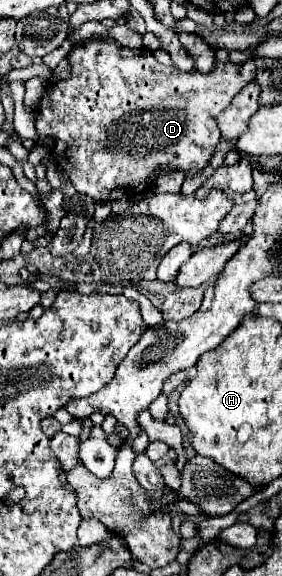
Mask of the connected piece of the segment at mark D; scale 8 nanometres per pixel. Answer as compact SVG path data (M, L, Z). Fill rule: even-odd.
M95 38L95 40L85 40L85 42L81 42L81 44L75 44L75 46L71 48L71 52L69 52L67 58L69 58L69 64L71 64L71 68L73 68L73 70L71 70L71 78L69 78L69 80L63 80L63 82L53 82L53 84L47 88L47 92L43 94L41 104L39 104L37 134L39 134L41 138L45 138L45 136L55 138L55 148L61 148L61 150L53 150L53 152L51 152L51 154L53 154L53 160L55 160L59 166L63 166L65 174L69 176L69 180L73 182L73 186L75 186L77 192L83 192L83 194L91 196L91 198L97 200L97 202L121 200L121 198L133 196L133 192L139 194L139 192L151 188L151 184L153 184L153 180L155 180L157 176L165 174L165 172L171 172L171 170L183 170L187 176L199 174L199 172L207 166L207 162L209 162L209 158L213 156L215 146L217 146L217 142L219 142L219 138L221 138L219 126L217 126L217 120L215 120L217 114L219 114L223 108L227 108L227 106L231 104L233 96L235 96L243 86L247 86L251 80L255 80L255 62L253 62L253 60L247 60L247 62L243 62L243 64L233 64L233 62L221 64L221 62L215 62L213 70L207 72L207 74L201 74L201 72L197 72L197 70L195 70L195 72L181 72L181 70L177 70L175 66L163 66L163 64L159 64L147 48L135 48L135 50L131 50L131 48L119 46L119 44L113 42L113 40L97 40L97 38Z

